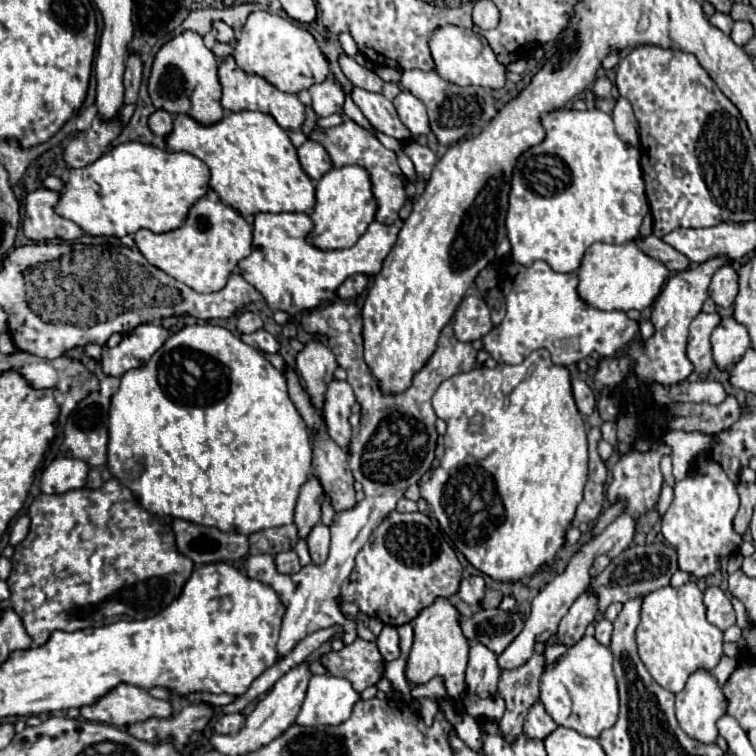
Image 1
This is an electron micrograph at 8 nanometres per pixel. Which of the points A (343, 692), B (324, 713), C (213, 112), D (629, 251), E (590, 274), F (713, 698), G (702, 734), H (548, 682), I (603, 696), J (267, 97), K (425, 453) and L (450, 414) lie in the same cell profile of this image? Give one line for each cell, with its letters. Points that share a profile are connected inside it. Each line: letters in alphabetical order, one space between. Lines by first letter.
A B
C
D E
F G
H I
J
K
L

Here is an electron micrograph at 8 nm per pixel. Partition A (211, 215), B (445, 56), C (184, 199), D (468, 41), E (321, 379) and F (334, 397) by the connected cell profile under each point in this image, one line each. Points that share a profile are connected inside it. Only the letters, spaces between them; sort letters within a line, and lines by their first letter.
A
B D
C
E
F

